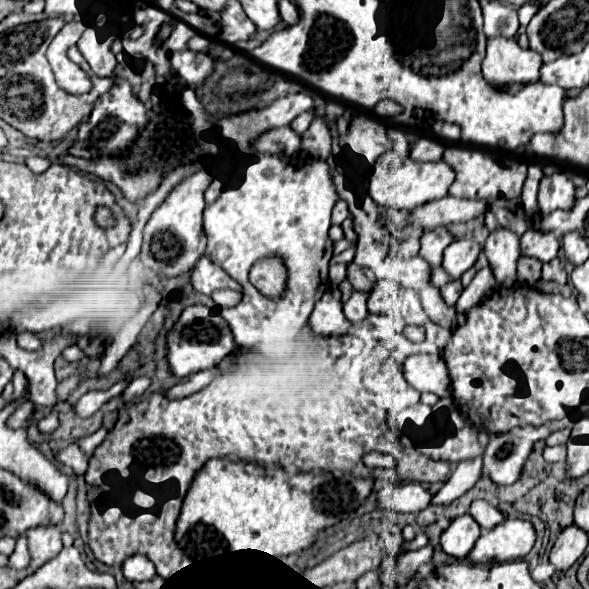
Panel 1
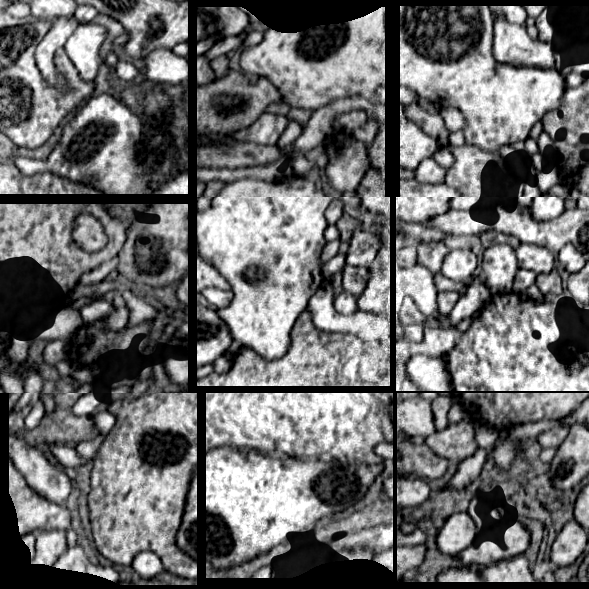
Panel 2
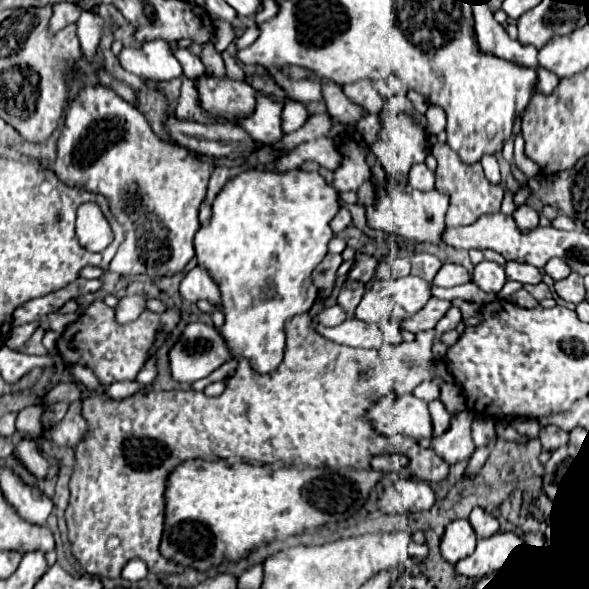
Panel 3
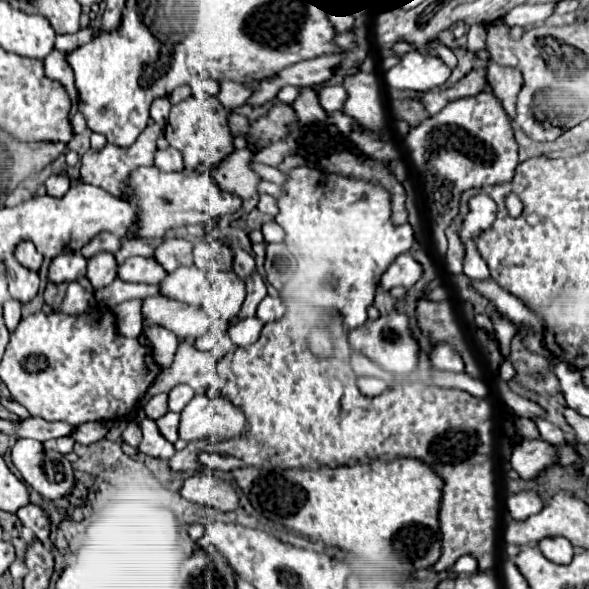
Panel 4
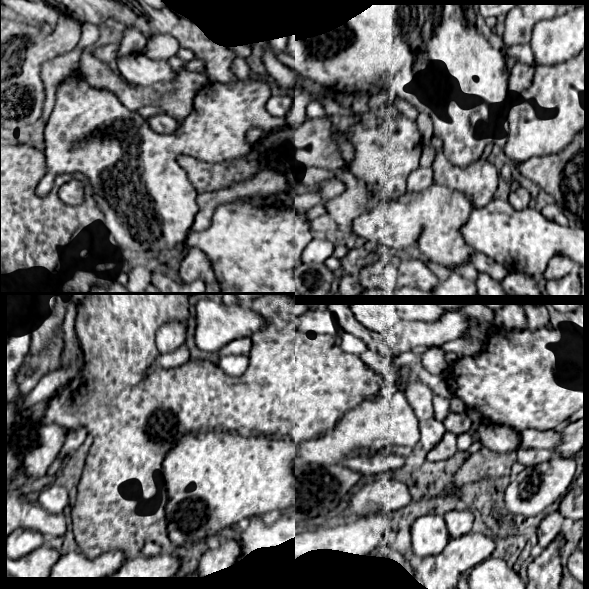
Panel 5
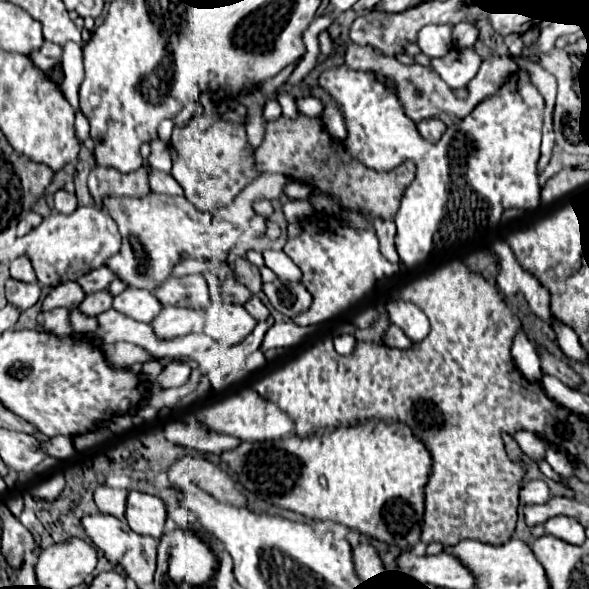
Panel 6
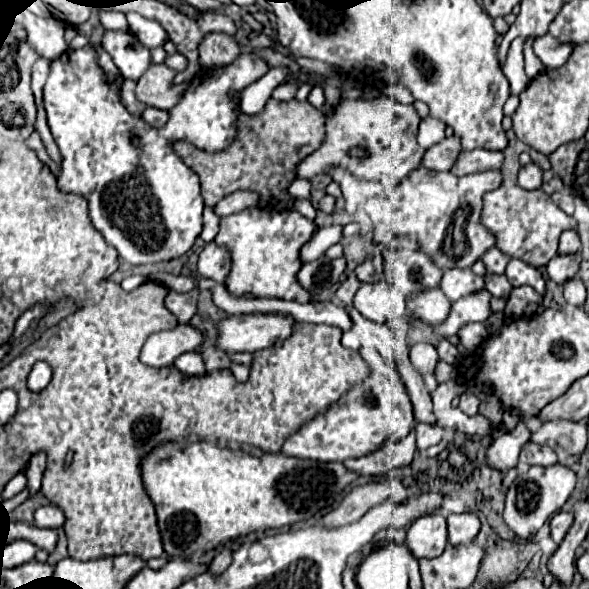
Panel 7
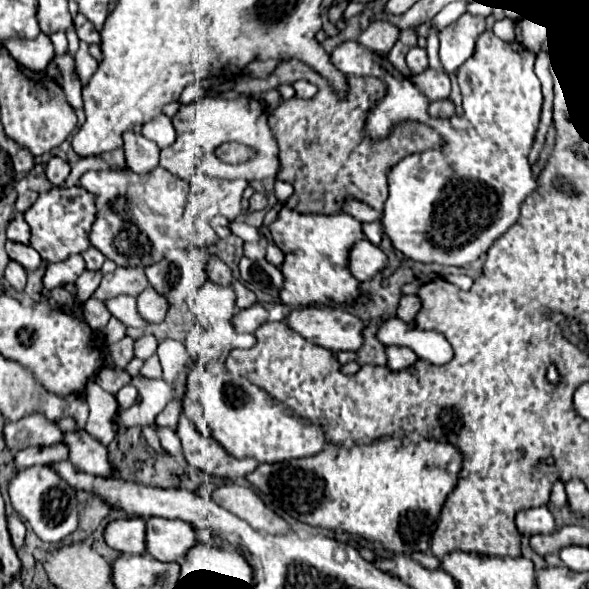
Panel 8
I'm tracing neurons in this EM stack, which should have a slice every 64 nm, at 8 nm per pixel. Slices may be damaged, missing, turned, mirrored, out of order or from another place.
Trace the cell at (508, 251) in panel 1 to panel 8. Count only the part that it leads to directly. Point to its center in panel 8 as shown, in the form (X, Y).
(84, 287)

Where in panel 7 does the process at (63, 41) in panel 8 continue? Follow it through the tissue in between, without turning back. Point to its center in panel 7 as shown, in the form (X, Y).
(533, 67)

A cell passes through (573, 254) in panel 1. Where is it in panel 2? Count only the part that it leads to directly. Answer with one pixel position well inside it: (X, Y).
(571, 260)

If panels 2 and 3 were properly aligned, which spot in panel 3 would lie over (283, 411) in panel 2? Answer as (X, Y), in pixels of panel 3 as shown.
(269, 427)

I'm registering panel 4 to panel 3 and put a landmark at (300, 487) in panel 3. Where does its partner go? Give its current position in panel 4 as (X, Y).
(302, 492)

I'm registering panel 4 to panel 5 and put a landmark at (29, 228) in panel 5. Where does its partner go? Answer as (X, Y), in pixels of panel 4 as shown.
(531, 249)

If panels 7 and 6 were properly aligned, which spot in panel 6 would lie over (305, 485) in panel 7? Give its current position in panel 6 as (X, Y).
(278, 466)

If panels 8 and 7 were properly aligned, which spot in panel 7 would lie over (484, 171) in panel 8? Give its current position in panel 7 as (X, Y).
(109, 171)

